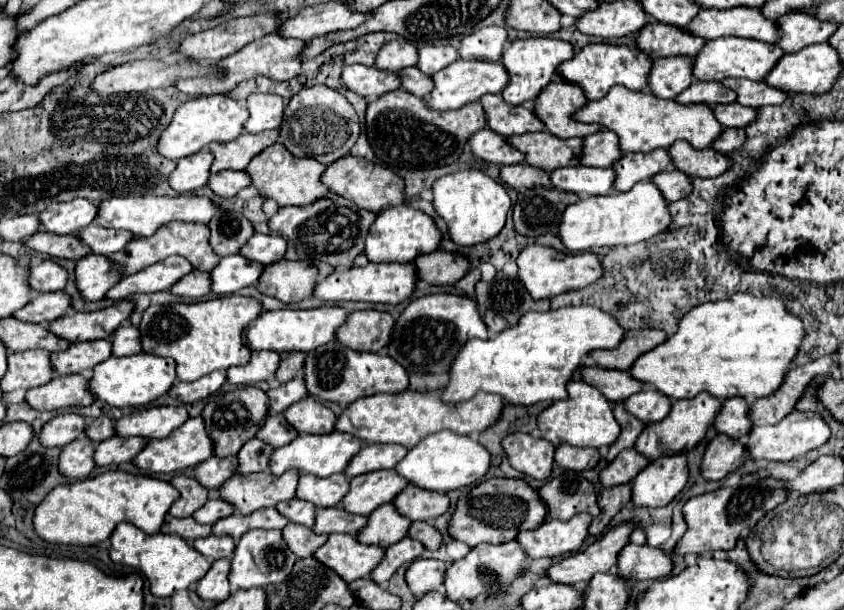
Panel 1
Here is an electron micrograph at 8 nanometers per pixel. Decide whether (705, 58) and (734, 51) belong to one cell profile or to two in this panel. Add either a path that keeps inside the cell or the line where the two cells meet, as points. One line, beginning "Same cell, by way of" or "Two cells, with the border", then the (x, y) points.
Same cell, by way of (722, 62)

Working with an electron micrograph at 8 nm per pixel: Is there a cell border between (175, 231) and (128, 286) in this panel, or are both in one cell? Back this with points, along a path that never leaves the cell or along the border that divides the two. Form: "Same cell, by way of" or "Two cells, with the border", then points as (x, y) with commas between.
Two cells, with the border (124, 276), (136, 274), (139, 270), (148, 268), (151, 264), (156, 264), (171, 256), (184, 256), (187, 260)

